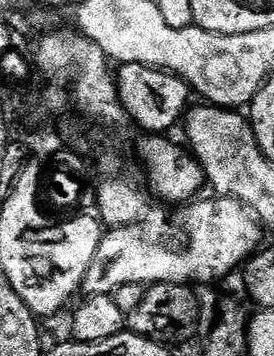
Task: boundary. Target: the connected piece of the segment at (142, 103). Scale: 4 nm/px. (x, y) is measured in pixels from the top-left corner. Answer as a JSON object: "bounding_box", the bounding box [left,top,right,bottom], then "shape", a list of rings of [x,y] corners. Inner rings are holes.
{"bounding_box":[115,63,191,133],"shape":[[[123,63],[115,78],[121,105],[128,118],[142,127],[142,132],[169,133],[176,123],[178,126],[182,122],[191,103],[191,88],[180,75],[149,63]]]}

